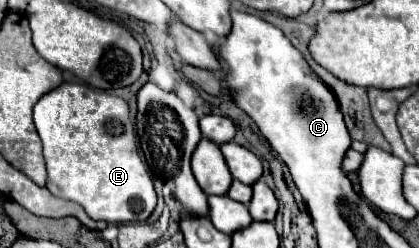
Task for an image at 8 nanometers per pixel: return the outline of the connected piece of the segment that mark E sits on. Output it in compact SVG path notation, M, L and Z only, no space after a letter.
M61 83L57 89L45 93L33 111L37 133L43 141L43 155L47 165L47 189L61 199L79 203L87 215L95 221L107 223L139 223L145 221L157 203L153 179L147 171L147 163L139 155L137 137L129 119L129 105L125 99L89 87L85 83Z

